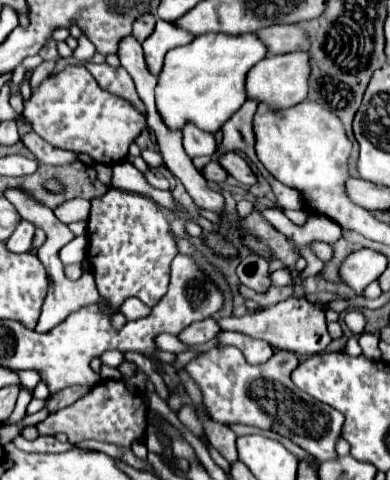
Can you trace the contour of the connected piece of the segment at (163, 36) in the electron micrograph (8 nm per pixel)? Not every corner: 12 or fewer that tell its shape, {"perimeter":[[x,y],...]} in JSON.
{"perimeter":[[160,20],[144,54],[152,74],[160,74],[164,54],[194,40],[174,22]]}

